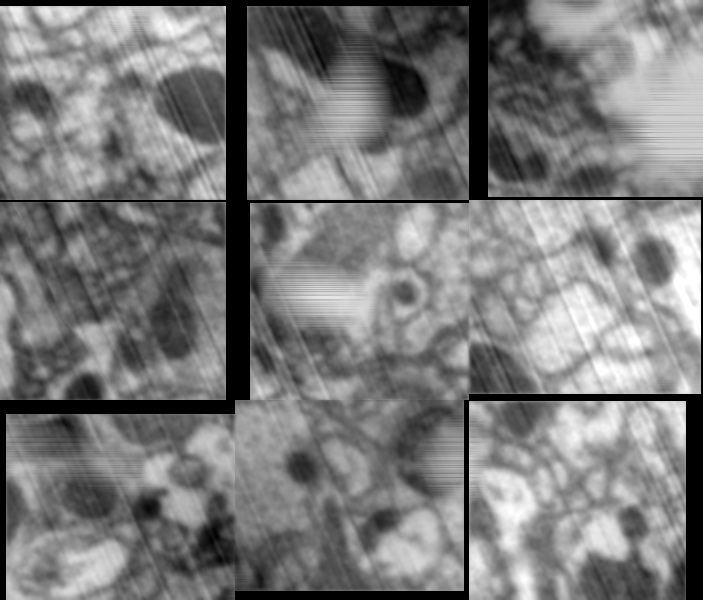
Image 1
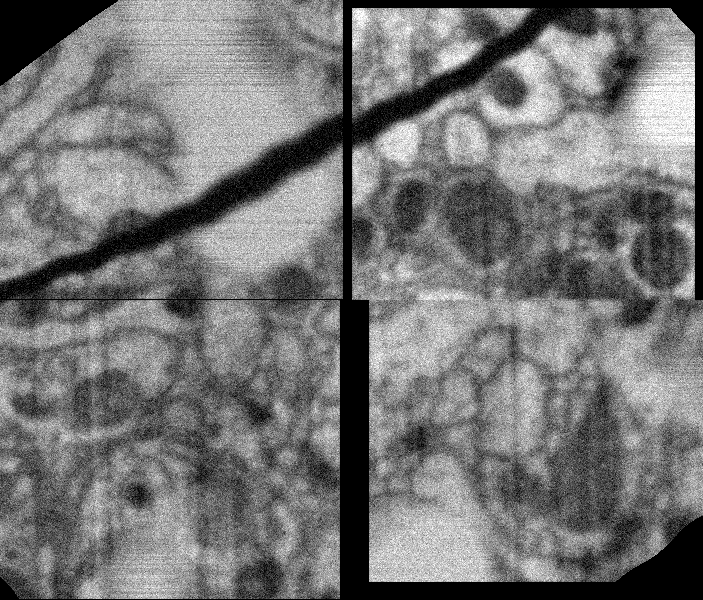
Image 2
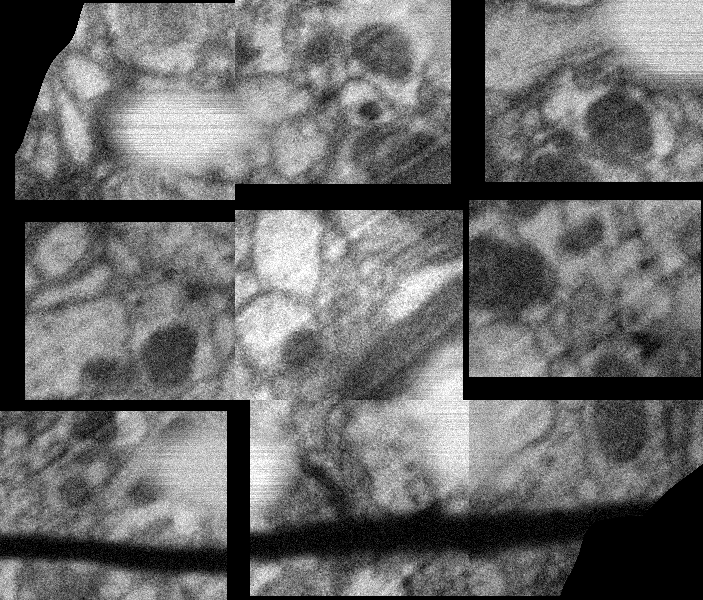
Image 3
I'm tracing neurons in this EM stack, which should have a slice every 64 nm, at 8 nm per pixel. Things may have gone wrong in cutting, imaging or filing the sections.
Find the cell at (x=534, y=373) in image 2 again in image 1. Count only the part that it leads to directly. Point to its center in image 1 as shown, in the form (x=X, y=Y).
(x=568, y=321)

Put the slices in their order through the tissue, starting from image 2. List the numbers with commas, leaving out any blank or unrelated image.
2, 3, 1

